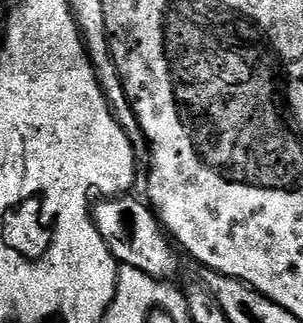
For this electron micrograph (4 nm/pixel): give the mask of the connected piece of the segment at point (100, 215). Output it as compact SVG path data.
M124 194L100 203L97 201L91 207L97 231L121 265L138 268L159 280L173 279L173 274L178 270L178 258L174 255L175 243L168 237L153 209L143 199L140 201L132 197Z

